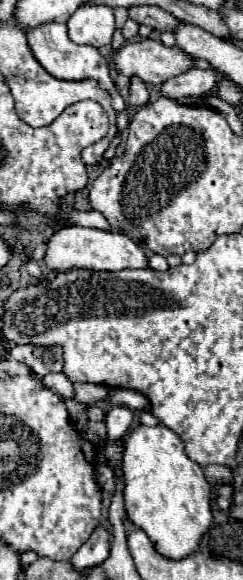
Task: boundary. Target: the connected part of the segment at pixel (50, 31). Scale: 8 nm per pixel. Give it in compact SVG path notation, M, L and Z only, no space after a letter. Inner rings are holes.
M43 23L39 27L27 29L27 43L33 51L33 57L41 63L41 67L51 73L57 79L67 79L67 81L81 81L81 79L95 79L103 89L107 89L113 95L113 109L121 113L125 109L125 101L115 89L111 77L109 77L109 59L105 59L95 47L89 45L77 45L69 39L67 35L67 25L65 23Z

